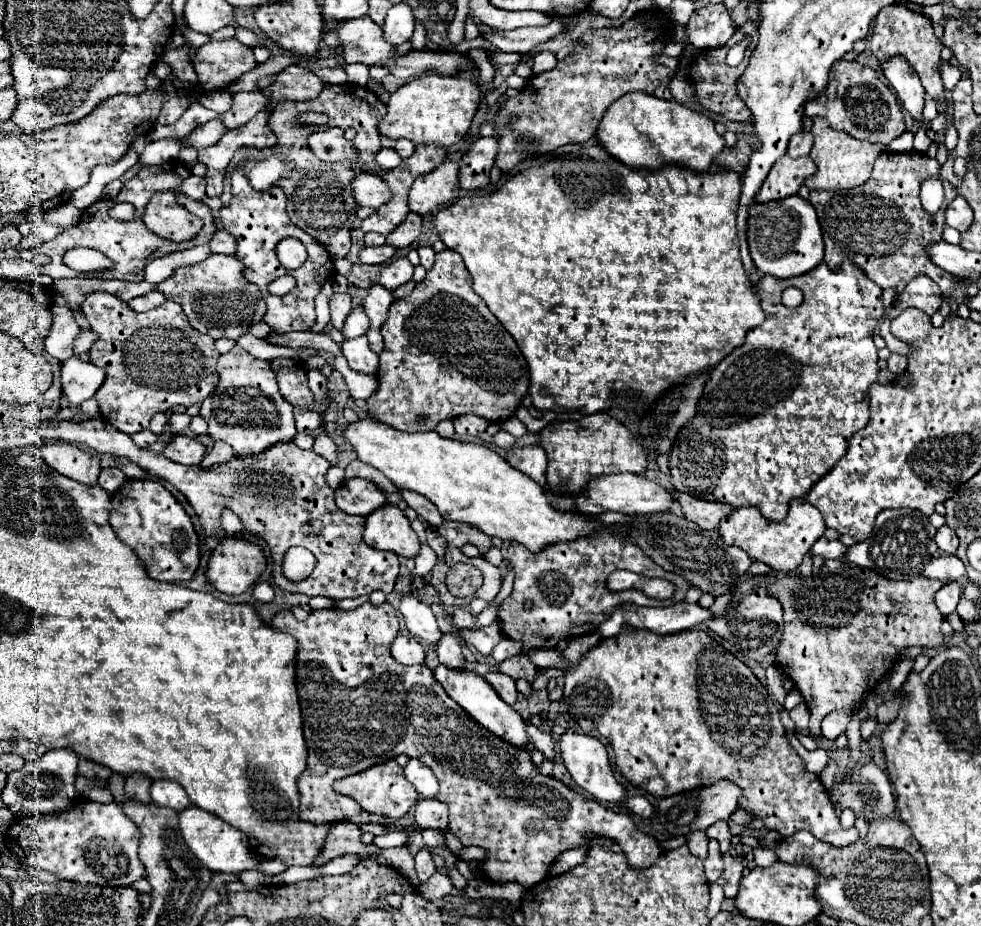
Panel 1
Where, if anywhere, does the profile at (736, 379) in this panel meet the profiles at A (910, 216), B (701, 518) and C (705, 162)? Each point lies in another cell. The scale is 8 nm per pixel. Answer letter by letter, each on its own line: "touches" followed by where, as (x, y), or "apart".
A: touches (855, 265)
B: touches (706, 500)
C: apart

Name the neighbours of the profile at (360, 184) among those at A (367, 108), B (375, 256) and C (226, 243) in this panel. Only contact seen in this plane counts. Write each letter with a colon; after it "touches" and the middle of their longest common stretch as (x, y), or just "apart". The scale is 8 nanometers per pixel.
A: touches (372, 174)
B: apart
C: apart

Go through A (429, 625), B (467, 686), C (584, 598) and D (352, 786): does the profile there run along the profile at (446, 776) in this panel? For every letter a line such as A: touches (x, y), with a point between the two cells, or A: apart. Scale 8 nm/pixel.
A: touches (400, 619)
B: touches (475, 720)
C: apart
D: touches (351, 776)

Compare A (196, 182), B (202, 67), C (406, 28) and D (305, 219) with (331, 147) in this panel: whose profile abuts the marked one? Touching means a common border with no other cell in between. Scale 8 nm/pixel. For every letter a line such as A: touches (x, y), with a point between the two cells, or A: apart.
A: apart
B: apart
C: apart
D: touches (338, 160)

